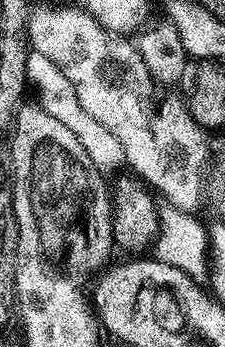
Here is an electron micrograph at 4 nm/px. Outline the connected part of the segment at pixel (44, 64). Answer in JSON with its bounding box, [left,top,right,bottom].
[28,52,125,172]

